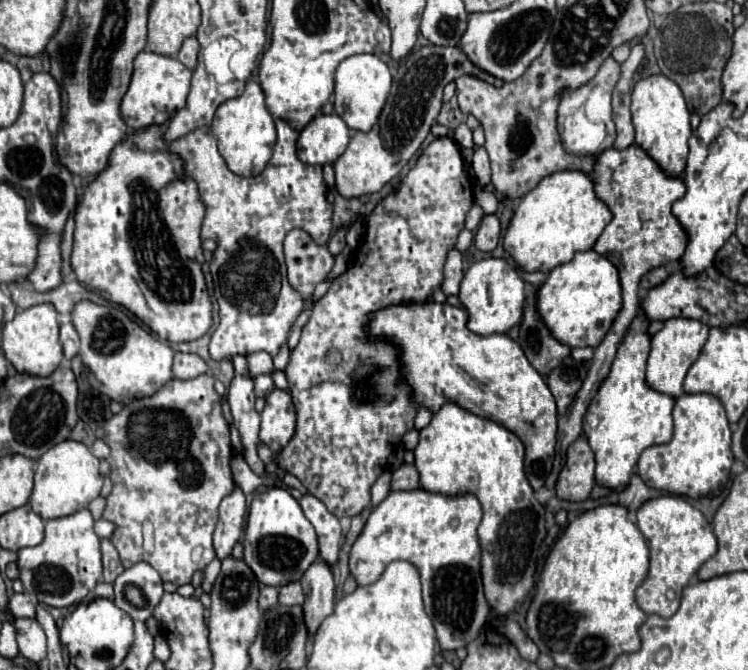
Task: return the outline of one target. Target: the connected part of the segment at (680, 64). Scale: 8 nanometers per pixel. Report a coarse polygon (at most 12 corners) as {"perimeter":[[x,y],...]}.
{"perimeter":[[690,3],[654,39],[696,115],[722,103],[732,11]]}

